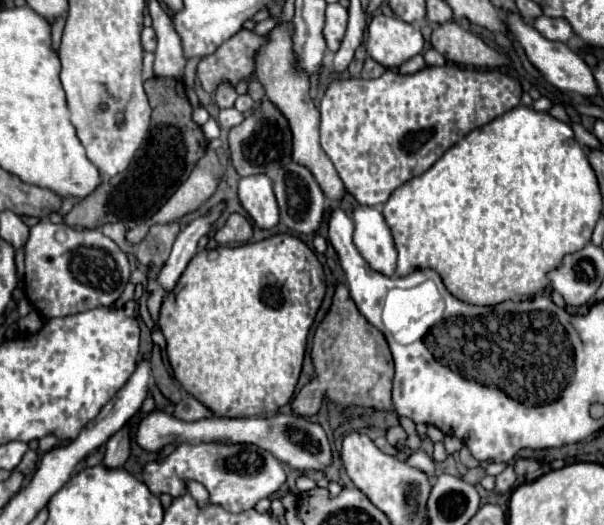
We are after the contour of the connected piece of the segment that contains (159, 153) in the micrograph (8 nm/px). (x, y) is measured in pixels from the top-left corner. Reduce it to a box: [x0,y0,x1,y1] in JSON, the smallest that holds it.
[64,77,206,227]

